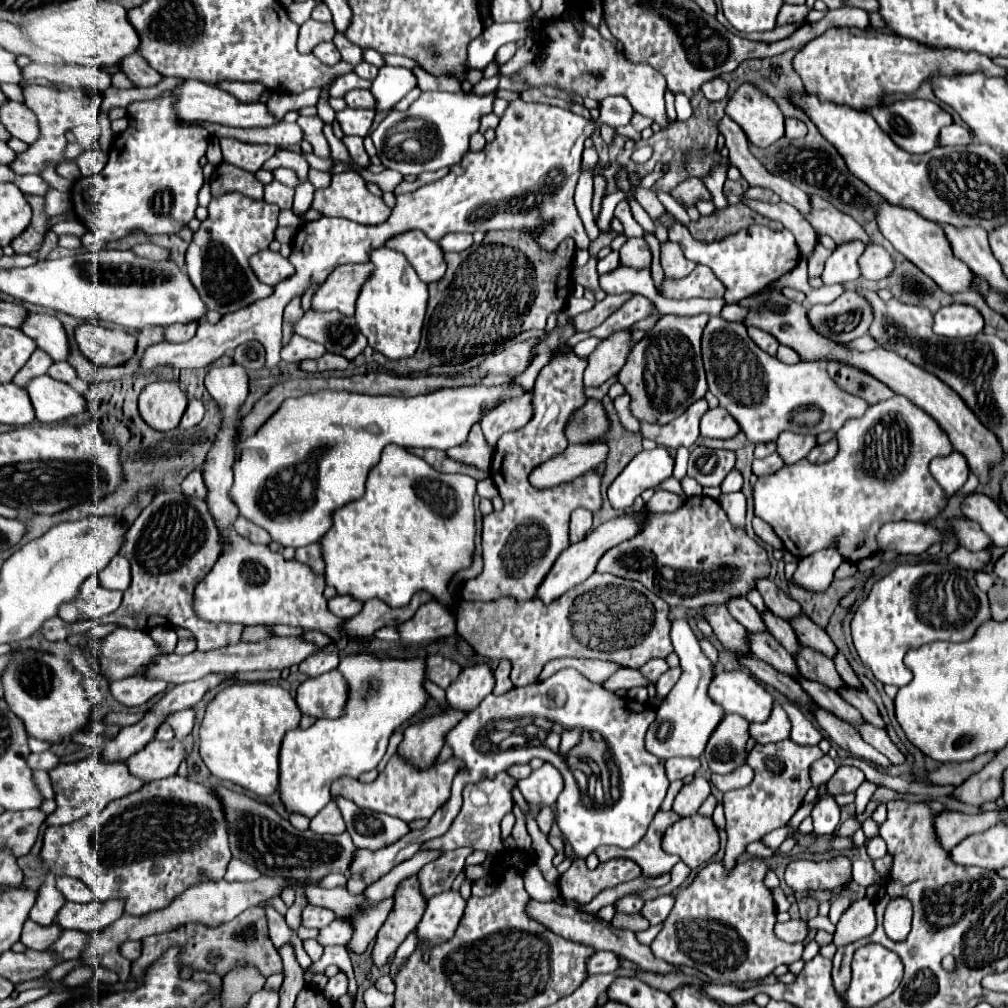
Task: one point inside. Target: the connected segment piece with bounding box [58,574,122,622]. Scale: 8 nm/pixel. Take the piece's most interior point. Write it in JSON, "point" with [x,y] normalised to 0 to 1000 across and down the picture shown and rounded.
{"point":[94,596]}

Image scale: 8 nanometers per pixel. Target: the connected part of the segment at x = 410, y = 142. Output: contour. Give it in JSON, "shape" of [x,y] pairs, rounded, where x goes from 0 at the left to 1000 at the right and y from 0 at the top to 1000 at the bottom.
{"shape":[[[421,91],[417,93],[417,97],[403,109],[403,111],[393,111],[387,109],[385,115],[375,123],[375,127],[369,131],[369,141],[373,145],[375,157],[379,159],[379,163],[387,169],[395,169],[397,173],[417,173],[423,169],[435,169],[440,165],[450,165],[458,159],[460,151],[464,149],[464,139],[466,133],[474,131],[476,127],[476,117],[480,113],[488,111],[492,99],[492,91],[486,93],[470,93],[470,91]]]}

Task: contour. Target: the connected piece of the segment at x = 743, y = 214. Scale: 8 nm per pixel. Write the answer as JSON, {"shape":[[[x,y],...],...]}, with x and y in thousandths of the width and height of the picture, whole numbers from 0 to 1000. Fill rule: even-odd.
{"shape":[[[728,202],[720,204],[718,208],[708,208],[704,214],[694,214],[690,220],[683,220],[681,226],[690,238],[716,238],[724,232],[730,232],[736,226],[742,226],[746,222],[758,222],[764,224],[766,228],[776,228],[776,220],[768,220],[760,214],[754,214],[752,210],[744,208],[738,202]]]}

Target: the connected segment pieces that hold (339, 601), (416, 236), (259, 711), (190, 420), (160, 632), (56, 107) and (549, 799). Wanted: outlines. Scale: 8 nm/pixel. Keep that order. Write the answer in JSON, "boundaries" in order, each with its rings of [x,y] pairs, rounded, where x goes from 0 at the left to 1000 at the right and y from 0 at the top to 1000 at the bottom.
{"boundaries":[[[[331,591],[329,595],[325,595],[325,605],[329,609],[333,609],[335,613],[349,613],[351,609],[355,609],[359,605],[359,597],[347,593],[347,591]]],[[[417,228],[391,234],[389,238],[385,238],[383,244],[399,250],[415,270],[417,278],[423,282],[433,280],[442,272],[442,258],[440,258],[440,250],[437,248],[437,242],[427,238]]],[[[232,677],[204,702],[198,720],[198,748],[206,764],[256,790],[268,790],[276,782],[276,746],[286,724],[298,718],[298,704],[280,681],[264,677]]],[[[188,397],[188,399],[187,399],[187,405],[185,405],[185,409],[183,409],[183,413],[181,413],[177,425],[181,425],[181,427],[190,425],[190,423],[198,421],[200,415],[202,415],[202,401],[200,401],[198,397]]],[[[156,621],[148,627],[150,633],[157,638],[163,648],[170,648],[173,646],[177,632],[173,624],[168,621]]],[[[28,85],[24,87],[26,105],[36,113],[40,121],[40,137],[30,143],[30,147],[24,153],[18,153],[12,161],[12,169],[16,173],[40,173],[40,169],[48,161],[63,161],[63,147],[65,147],[65,131],[71,129],[79,121],[79,93],[71,87],[54,87],[54,85]]],[[[540,758],[538,762],[530,764],[524,772],[514,774],[514,782],[522,796],[534,800],[550,800],[554,788],[558,786],[558,780],[560,774],[556,766],[546,758]]]]}

